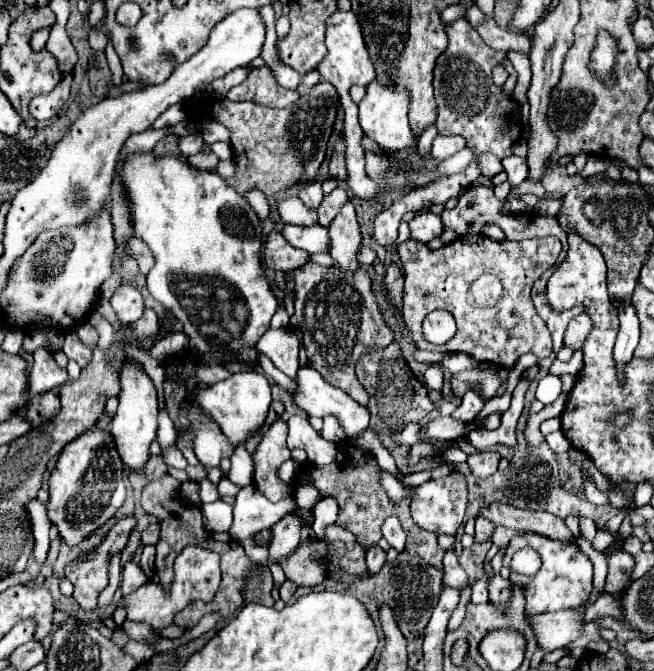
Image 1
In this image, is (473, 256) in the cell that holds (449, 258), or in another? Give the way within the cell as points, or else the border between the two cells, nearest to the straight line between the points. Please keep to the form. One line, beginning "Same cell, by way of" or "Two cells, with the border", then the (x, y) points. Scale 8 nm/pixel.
Same cell, by way of (461, 261)

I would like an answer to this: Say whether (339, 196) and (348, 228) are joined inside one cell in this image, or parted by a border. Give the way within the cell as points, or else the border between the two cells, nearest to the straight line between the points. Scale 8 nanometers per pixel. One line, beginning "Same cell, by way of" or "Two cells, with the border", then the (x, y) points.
Two cells, with the border (328, 227), (332, 223), (332, 220), (337, 216), (337, 213), (340, 211), (341, 205), (344, 205), (345, 201), (348, 201), (349, 199)

